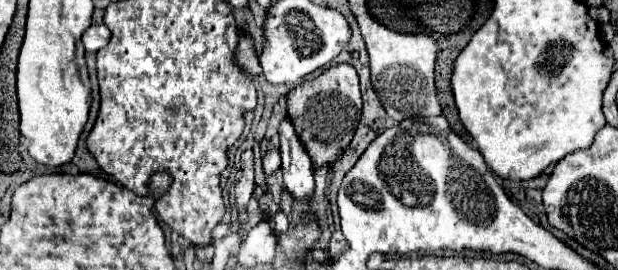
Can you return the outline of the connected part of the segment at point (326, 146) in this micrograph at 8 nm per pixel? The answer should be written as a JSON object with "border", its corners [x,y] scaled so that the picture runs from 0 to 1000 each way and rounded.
{"border":[[[545,237],[526,259],[510,296],[497,296],[468,341],[464,415],[481,474],[497,570],[510,615],[539,600],[565,541],[584,430],[581,281],[568,237]]]}

